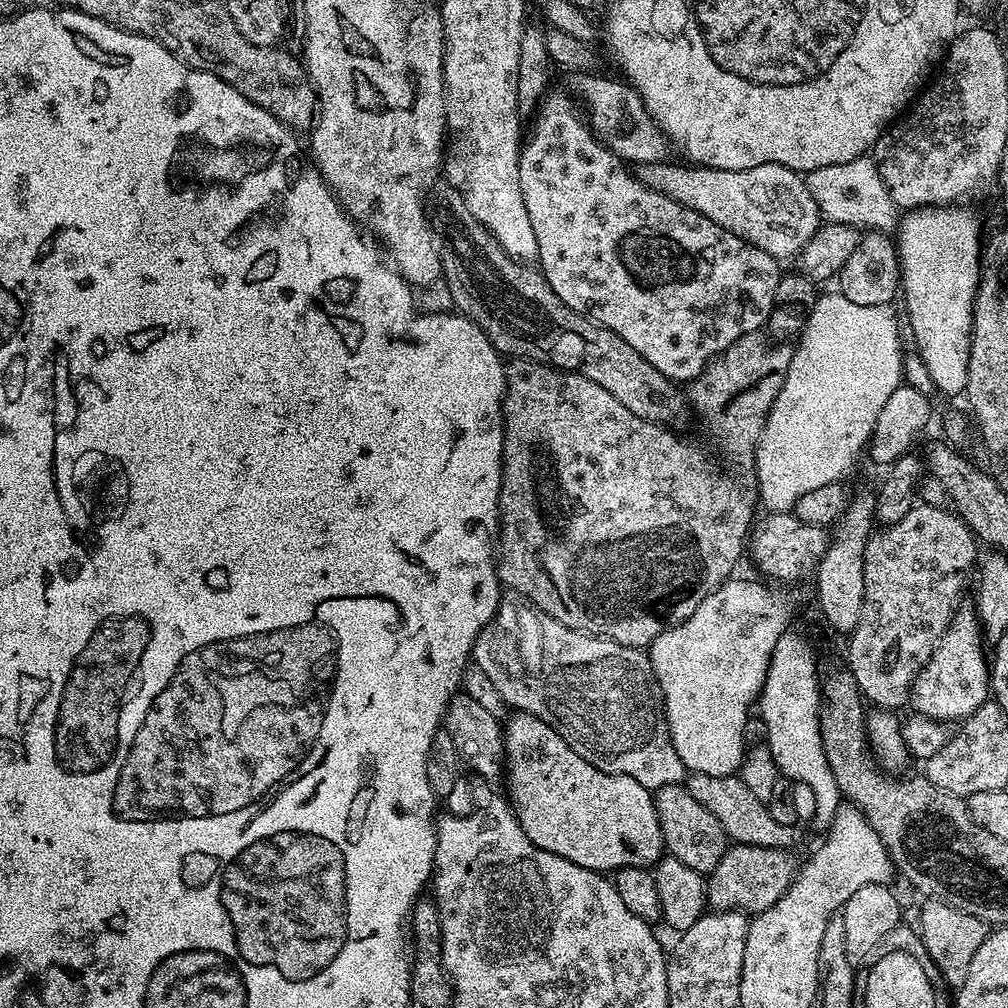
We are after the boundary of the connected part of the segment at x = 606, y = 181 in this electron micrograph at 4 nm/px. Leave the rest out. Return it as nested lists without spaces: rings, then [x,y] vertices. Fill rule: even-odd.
[[[549,91],[540,101],[538,111],[531,121],[532,133],[527,133],[520,149],[520,161],[518,162],[518,182],[522,186],[522,202],[526,202],[526,214],[530,214],[530,226],[534,226],[534,238],[538,238],[538,268],[544,273],[546,282],[558,294],[558,298],[570,306],[578,314],[587,316],[602,328],[609,328],[622,342],[630,342],[654,370],[661,372],[666,379],[673,382],[690,382],[702,374],[702,370],[715,356],[725,352],[742,334],[759,332],[768,323],[777,303],[776,291],[780,288],[780,268],[773,256],[750,246],[742,238],[730,234],[730,230],[722,230],[710,218],[702,218],[694,210],[650,190],[641,182],[639,175],[632,176],[629,165],[620,157],[615,156],[609,148],[598,140],[591,127],[580,117],[581,109],[577,101],[567,91]]]

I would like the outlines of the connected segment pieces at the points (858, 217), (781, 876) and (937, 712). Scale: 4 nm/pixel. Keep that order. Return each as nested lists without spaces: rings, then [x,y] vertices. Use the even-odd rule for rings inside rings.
[[[867,155],[838,166],[822,166],[807,173],[808,189],[818,206],[821,217],[829,224],[850,224],[857,230],[895,233],[898,209],[876,169],[875,159]]]
[[[733,843],[722,854],[718,866],[707,873],[708,908],[722,912],[738,911],[745,914],[765,912],[795,882],[798,860],[787,848],[767,848],[766,846],[746,846]]]
[[[961,606],[934,654],[912,683],[910,704],[919,715],[941,722],[962,722],[990,699],[990,660],[984,657],[986,641],[972,606]]]

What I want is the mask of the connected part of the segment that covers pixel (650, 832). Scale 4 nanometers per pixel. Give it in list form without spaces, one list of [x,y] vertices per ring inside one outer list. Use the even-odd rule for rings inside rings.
[[[516,712],[507,717],[504,751],[508,788],[512,791],[510,804],[526,838],[530,838],[534,846],[601,874],[615,873],[618,868],[651,869],[665,855],[662,826],[658,822],[653,793],[646,786],[634,782],[634,778],[598,770],[586,762],[586,758],[574,754],[562,734],[528,712]]]

